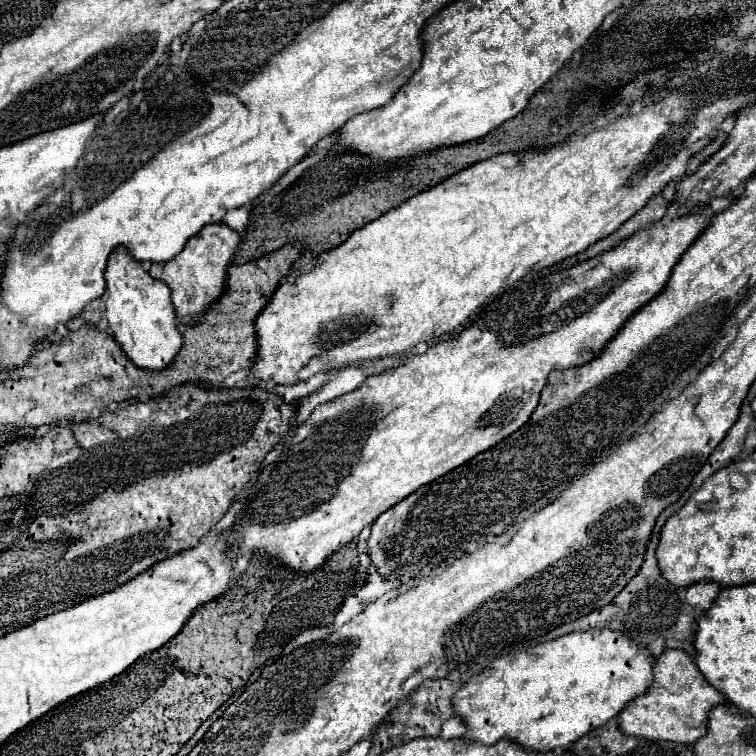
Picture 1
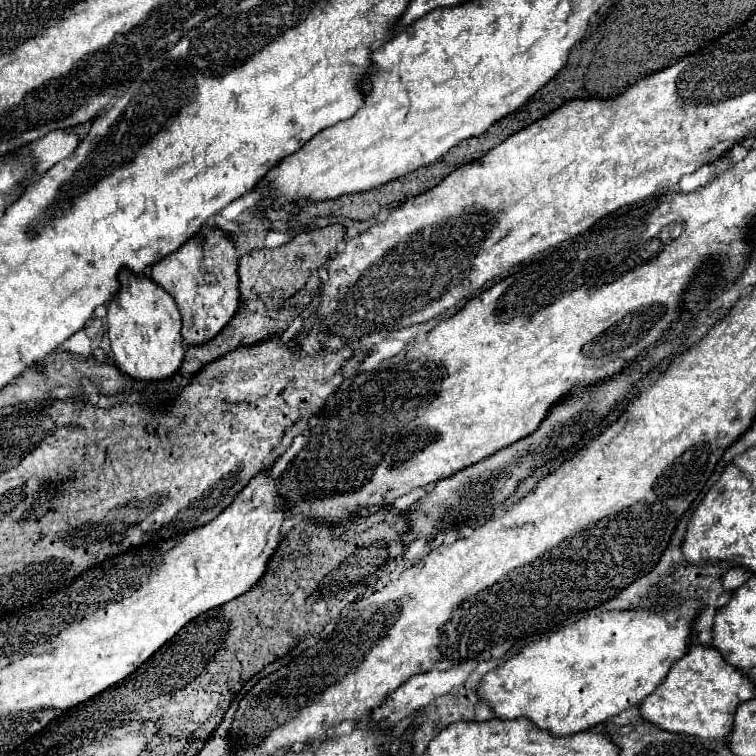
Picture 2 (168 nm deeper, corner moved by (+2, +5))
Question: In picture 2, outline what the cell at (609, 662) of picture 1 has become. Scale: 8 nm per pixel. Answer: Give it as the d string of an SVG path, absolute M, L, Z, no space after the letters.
M688 599L682 603L682 607L664 613L610 611L584 617L578 623L552 633L550 637L526 645L502 667L486 673L478 685L478 695L496 711L498 719L528 717L540 729L548 729L554 735L572 735L592 729L620 711L640 705L642 699L666 679L672 663L688 653L694 621L700 609L702 603L698 599Z

